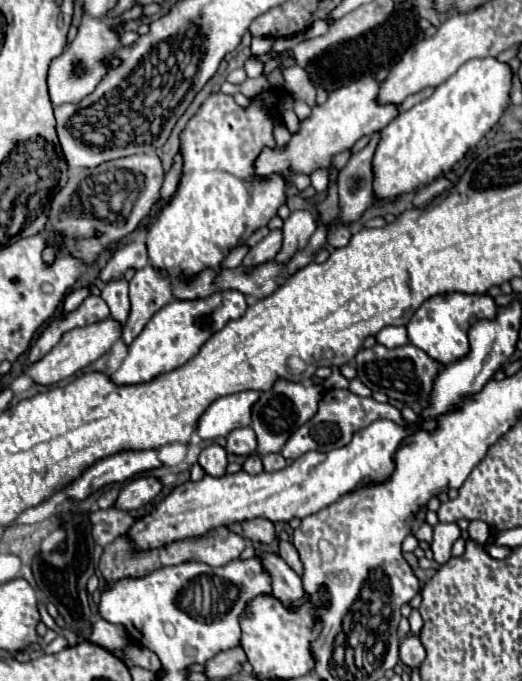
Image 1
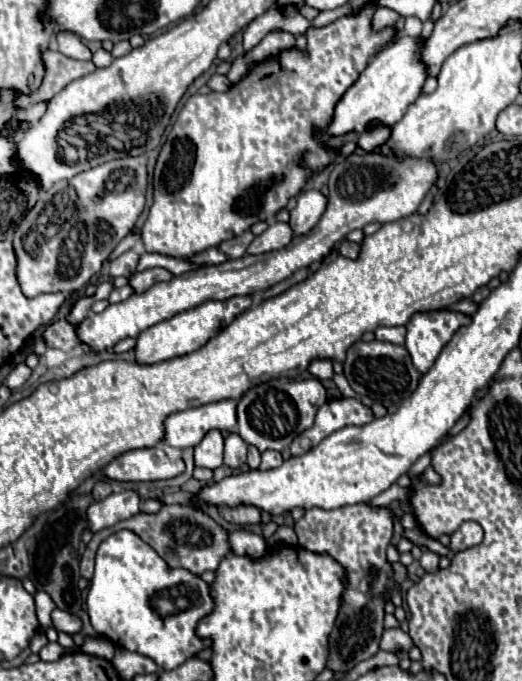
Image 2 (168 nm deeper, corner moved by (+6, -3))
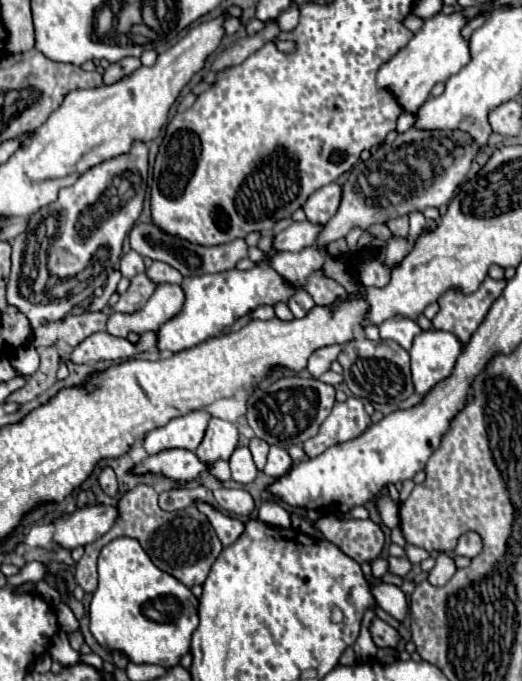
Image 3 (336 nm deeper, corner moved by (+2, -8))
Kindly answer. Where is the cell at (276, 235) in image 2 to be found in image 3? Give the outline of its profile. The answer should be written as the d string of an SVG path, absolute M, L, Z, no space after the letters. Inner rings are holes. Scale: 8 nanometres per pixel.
M302 221L302 223L292 223L288 229L276 235L274 247L278 251L302 251L304 247L314 245L318 239L318 233L322 233L324 225L314 225L312 221Z

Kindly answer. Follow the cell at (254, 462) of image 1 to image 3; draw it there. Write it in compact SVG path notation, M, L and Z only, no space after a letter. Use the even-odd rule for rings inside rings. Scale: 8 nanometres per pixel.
M258 437L250 439L250 451L252 451L252 455L254 455L256 467L262 469L264 463L266 463L266 455L268 455L268 445L266 445L266 441L262 441L262 439L258 439Z

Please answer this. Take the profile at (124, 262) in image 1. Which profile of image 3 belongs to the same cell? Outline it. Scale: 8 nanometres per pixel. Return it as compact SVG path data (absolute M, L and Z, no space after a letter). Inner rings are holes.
M128 251L126 255L122 255L122 259L120 259L120 273L124 277L132 279L134 275L144 273L144 269L146 269L144 261L142 261L142 257L136 251Z

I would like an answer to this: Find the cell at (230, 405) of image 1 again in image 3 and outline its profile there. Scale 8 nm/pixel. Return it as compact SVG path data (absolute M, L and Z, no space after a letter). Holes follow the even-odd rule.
M198 409L182 417L174 417L166 425L146 433L142 447L148 455L156 455L164 449L174 449L174 447L196 451L196 447L204 437L210 417L212 415L206 409Z

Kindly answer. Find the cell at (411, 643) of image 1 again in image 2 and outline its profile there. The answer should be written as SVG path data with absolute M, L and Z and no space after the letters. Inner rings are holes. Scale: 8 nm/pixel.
M394 628L394 630L384 630L382 634L382 640L380 640L380 650L386 650L386 652L400 652L400 650L410 650L414 646L414 642L410 640L410 636L406 632L402 632L400 628Z

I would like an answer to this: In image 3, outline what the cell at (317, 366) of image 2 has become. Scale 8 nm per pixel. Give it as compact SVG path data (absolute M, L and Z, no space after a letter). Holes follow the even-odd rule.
M326 345L322 349L316 349L310 359L308 359L308 371L312 377L320 377L324 371L330 369L330 363L338 357L338 353L342 351L342 345Z

